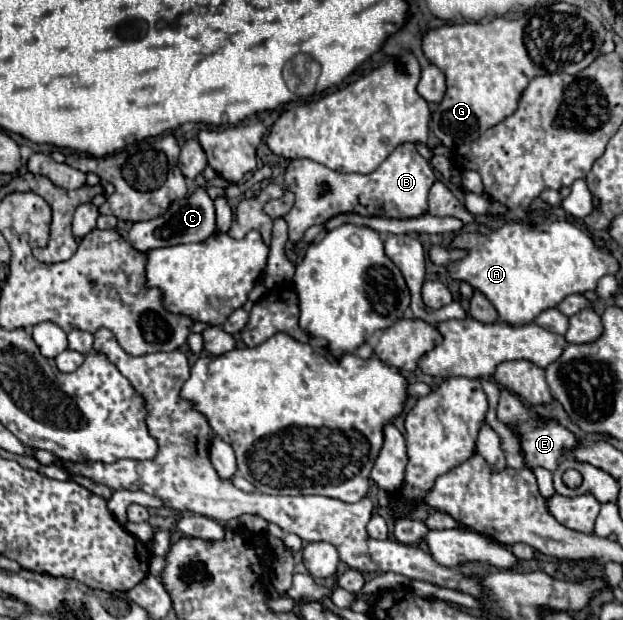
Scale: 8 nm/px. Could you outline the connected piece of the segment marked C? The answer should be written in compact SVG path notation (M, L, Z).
M210 183L204 187L198 187L194 193L188 197L182 197L172 203L172 209L166 209L162 215L148 219L148 221L138 221L130 227L128 231L128 241L134 249L146 253L152 249L160 247L172 247L172 245L182 245L182 243L198 243L210 237L216 231L216 219L214 219L214 203L208 195Z

